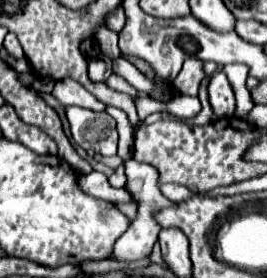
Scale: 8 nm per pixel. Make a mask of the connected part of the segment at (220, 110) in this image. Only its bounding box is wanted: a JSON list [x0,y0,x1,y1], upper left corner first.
[207,71,235,117]

